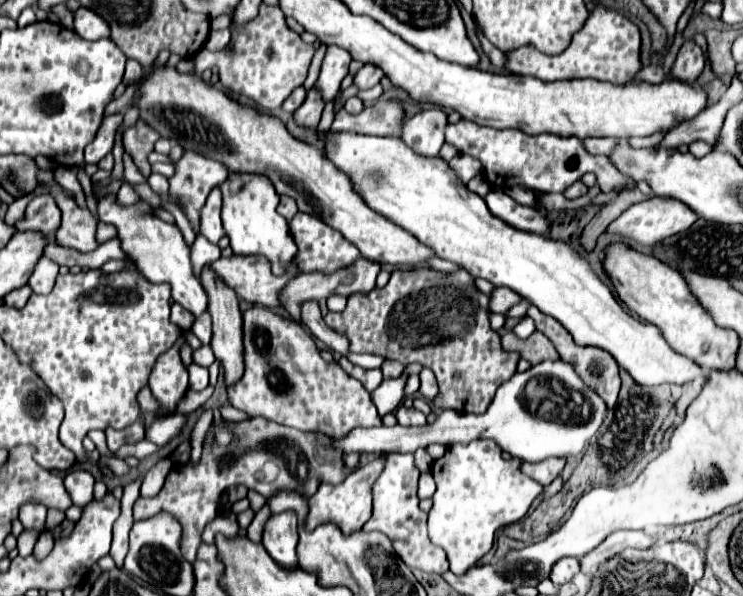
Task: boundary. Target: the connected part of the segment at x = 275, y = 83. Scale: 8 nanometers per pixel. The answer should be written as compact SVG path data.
M259 5L255 19L235 25L231 21L231 41L223 51L211 52L201 49L195 59L195 73L201 75L205 69L215 69L221 77L223 87L255 101L263 109L279 109L281 103L291 95L291 91L307 79L307 69L315 53L313 45L303 43L303 39L291 31L285 23L285 15L277 5Z

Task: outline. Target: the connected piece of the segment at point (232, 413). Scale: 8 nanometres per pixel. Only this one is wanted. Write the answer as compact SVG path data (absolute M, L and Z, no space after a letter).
M221 406L219 411L221 412L223 418L227 421L239 422L244 421L245 419L251 419L251 417L249 417L246 413L230 406Z

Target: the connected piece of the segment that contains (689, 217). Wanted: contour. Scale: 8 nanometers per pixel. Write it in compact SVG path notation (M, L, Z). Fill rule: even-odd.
M651 197L651 199L645 199L637 205L631 205L617 221L613 221L607 227L607 231L621 235L623 239L633 239L643 245L653 245L669 235L675 235L675 233L689 229L695 221L697 221L697 215L693 211L689 211L689 207L685 207L685 203L677 203L677 199Z

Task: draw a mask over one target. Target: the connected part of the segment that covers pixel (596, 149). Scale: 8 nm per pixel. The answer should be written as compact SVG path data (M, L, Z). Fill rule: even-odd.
M586 138L583 140L586 150L592 155L610 156L619 139L617 138Z

